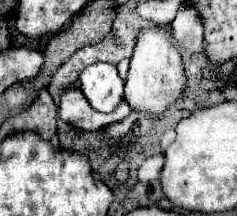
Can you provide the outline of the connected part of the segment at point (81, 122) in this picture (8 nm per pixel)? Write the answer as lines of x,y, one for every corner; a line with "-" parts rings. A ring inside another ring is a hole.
79,88
65,90
61,96
61,102
59,102
59,118
83,132
103,130
109,124
123,120
129,112
131,112
131,108
125,100
111,114
97,112
95,108
91,108
91,104
87,104
87,98
83,96
83,92

